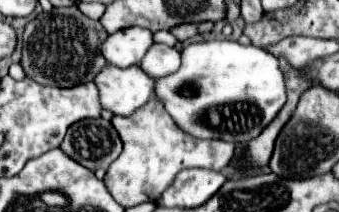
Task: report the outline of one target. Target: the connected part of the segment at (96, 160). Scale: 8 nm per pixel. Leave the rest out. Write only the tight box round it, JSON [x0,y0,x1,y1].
[61,119,121,171]

